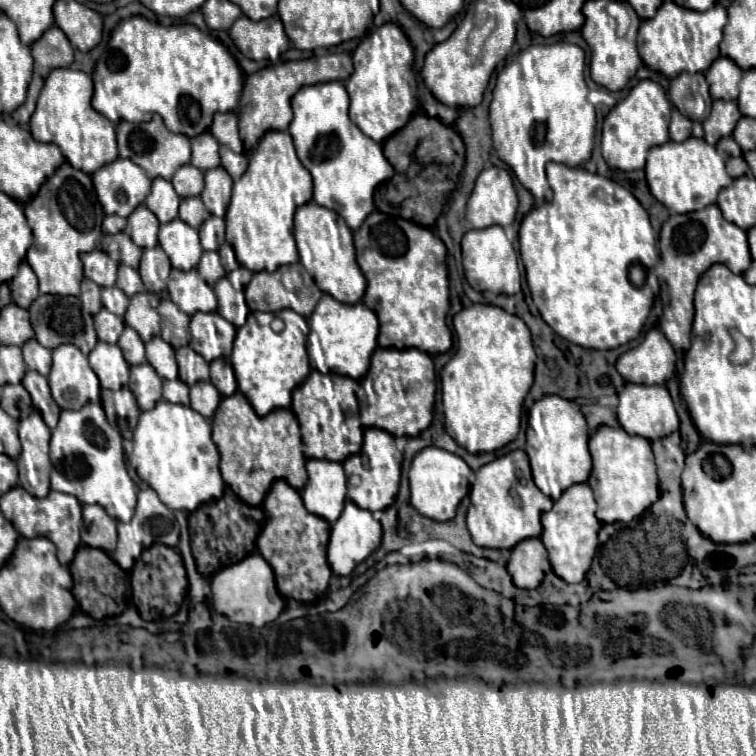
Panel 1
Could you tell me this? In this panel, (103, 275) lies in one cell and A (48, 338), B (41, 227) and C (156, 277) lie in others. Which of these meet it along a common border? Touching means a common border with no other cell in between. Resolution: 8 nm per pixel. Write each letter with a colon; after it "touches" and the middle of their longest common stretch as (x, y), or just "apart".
A: apart
B: touches (82, 261)
C: apart

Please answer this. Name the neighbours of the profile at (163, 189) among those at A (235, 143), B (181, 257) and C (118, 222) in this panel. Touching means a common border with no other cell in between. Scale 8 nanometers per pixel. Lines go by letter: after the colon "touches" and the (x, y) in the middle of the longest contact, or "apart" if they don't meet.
A: apart
B: touches (169, 221)
C: apart

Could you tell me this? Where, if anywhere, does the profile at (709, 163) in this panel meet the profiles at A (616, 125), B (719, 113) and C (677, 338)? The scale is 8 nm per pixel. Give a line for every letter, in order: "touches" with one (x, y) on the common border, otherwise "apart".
A: touches (650, 149)
B: touches (708, 142)
C: touches (693, 210)

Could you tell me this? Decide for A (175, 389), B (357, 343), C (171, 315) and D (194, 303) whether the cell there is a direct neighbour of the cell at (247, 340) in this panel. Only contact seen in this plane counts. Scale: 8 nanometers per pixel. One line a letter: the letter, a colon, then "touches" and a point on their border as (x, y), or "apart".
A: apart
B: touches (305, 344)
C: apart
D: apart

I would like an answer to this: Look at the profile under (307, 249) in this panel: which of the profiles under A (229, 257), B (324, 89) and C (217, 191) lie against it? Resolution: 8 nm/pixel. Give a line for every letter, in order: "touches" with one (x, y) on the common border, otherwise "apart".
A: apart
B: touches (336, 212)
C: apart

